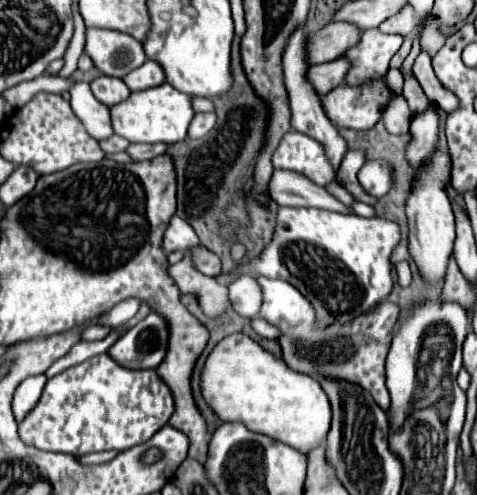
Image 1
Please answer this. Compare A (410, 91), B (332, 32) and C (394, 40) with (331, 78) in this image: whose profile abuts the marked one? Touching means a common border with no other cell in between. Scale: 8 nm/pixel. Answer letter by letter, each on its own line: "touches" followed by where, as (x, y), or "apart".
A: apart
B: touches (326, 61)
C: touches (348, 69)

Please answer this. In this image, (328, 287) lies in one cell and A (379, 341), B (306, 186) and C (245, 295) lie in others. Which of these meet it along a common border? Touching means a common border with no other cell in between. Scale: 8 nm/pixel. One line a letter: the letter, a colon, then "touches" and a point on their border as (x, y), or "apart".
A: touches (311, 304)
B: touches (316, 207)
C: touches (240, 275)

